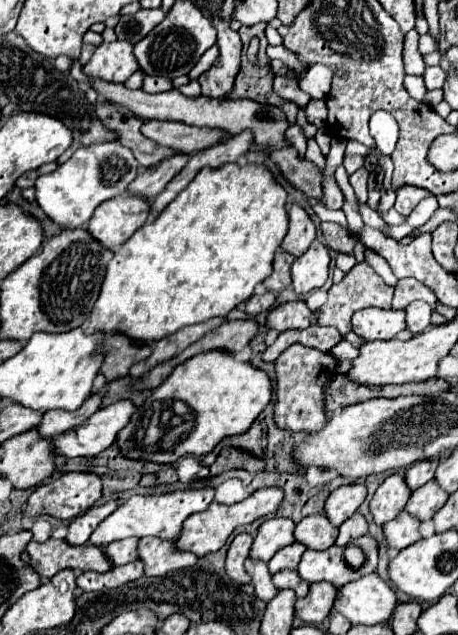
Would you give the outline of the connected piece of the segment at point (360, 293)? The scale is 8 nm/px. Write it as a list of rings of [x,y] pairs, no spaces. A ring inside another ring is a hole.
[[[363,261],[356,264],[350,274],[344,276],[344,280],[340,284],[334,284],[328,290],[328,300],[324,302],[324,306],[318,310],[318,324],[320,326],[334,326],[338,328],[338,332],[344,336],[350,332],[350,316],[360,310],[360,308],[368,308],[368,306],[376,306],[376,308],[390,308],[392,304],[392,286],[388,286],[372,268],[370,264]]]

